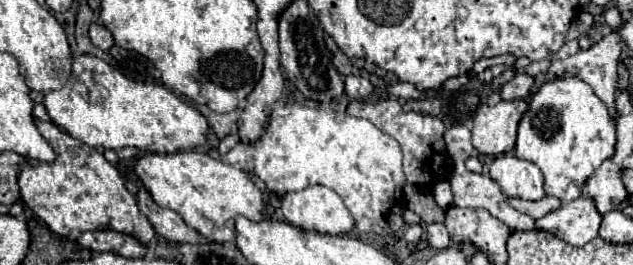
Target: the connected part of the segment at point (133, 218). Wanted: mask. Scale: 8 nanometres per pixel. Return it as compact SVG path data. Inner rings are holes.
M35 123L41 135L45 135L45 139L55 149L57 159L53 163L39 163L29 159L29 163L21 167L19 183L27 183L27 207L31 207L31 211L61 237L111 229L135 237L141 245L149 245L155 237L153 225L137 207L135 197L125 189L121 173L103 157L103 153L59 131L55 123Z

